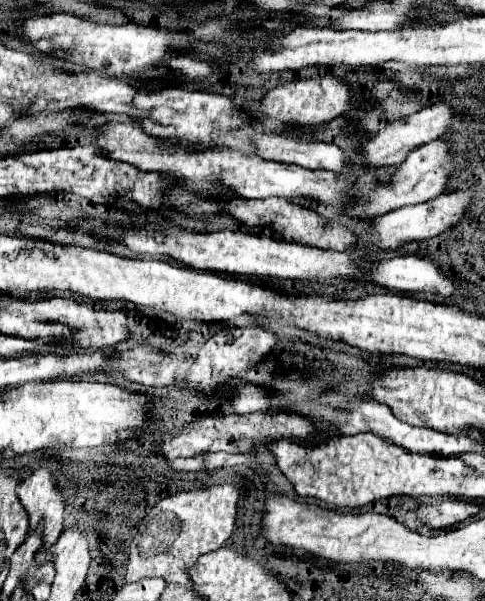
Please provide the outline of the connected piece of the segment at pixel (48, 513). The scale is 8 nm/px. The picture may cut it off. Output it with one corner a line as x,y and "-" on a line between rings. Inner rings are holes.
47,466
39,468
17,488
17,498
29,516
29,532
31,536
37,526
43,522
43,546
41,550
49,550
61,530
63,530
63,512
65,512
65,496
57,490
55,478

